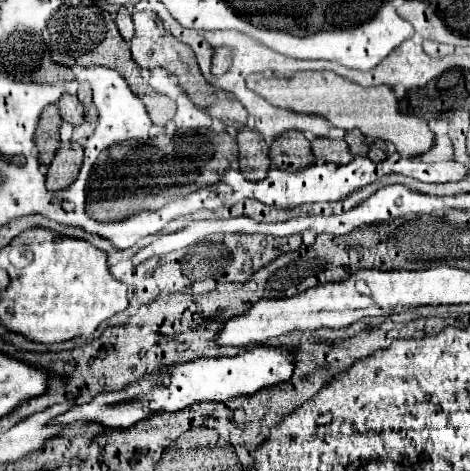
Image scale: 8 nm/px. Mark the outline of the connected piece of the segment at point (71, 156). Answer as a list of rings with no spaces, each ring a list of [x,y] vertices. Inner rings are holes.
[[[64,142],[56,152],[52,164],[48,166],[46,188],[50,192],[66,190],[66,186],[70,186],[74,178],[78,178],[78,172],[82,168],[82,158],[84,158],[84,150],[78,142]]]

